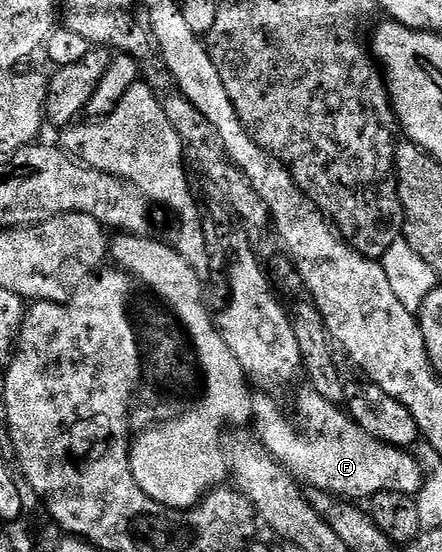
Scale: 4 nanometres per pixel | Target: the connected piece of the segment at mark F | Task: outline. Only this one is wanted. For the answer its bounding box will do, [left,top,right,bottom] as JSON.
[251,390,425,502]

